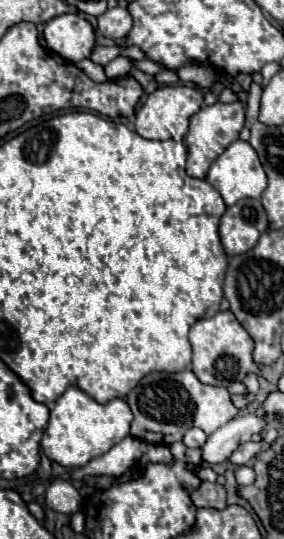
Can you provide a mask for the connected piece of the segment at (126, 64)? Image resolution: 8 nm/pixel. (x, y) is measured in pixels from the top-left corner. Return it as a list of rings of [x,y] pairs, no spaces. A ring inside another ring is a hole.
[[[120,55],[120,57],[116,57],[114,61],[110,61],[110,63],[104,67],[104,71],[106,71],[108,79],[112,81],[112,79],[118,79],[118,77],[126,77],[132,67],[134,67],[134,59]]]

